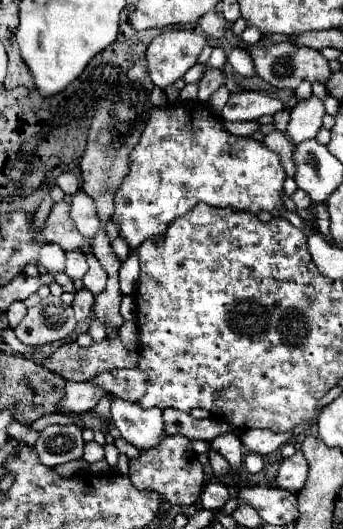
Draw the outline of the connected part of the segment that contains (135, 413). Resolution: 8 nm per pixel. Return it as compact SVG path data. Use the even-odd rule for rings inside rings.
M114 398L110 414L122 438L134 444L140 452L154 448L162 440L164 420L160 408L144 410L138 402Z

